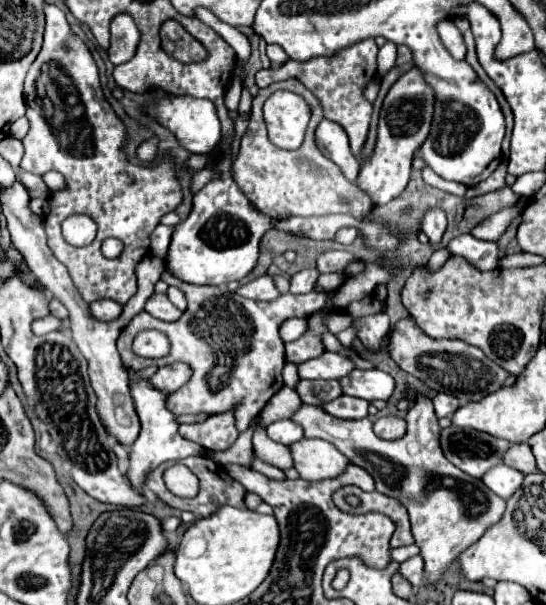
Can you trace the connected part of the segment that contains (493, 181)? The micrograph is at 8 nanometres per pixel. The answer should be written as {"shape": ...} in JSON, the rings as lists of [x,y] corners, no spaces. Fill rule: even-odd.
{"shape":[[[503,161],[503,163],[499,163],[499,167],[489,175],[489,179],[485,179],[483,183],[479,183],[477,187],[467,189],[465,199],[473,199],[473,197],[479,197],[479,195],[485,195],[485,193],[503,189],[503,187],[505,187],[505,175],[507,175],[507,163]]]}

